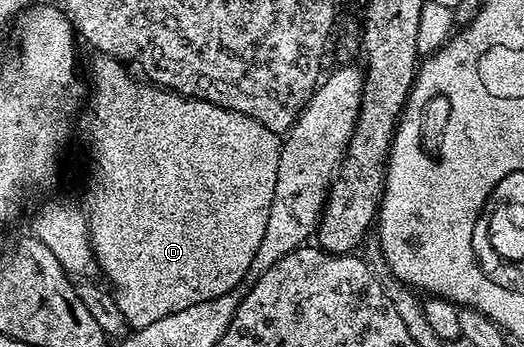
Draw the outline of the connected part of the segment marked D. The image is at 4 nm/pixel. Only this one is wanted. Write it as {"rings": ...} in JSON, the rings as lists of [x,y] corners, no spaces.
{"rings":[[[99,57],[99,60],[97,60],[97,61],[96,61],[96,63],[95,63],[95,96],[93,96],[93,97],[92,97],[92,99],[91,99],[91,111],[89,111],[89,118],[90,118],[90,119],[92,119],[92,121],[94,121],[94,123],[95,123],[95,151],[96,151],[96,153],[97,153],[97,155],[96,155],[96,156],[95,156],[95,158],[94,158],[94,169],[95,169],[95,170],[96,170],[96,171],[97,171],[97,186],[95,186],[95,200],[94,200],[94,201],[93,201],[93,210],[95,210],[95,231],[94,231],[94,233],[92,233],[92,234],[91,234],[91,236],[90,236],[90,239],[91,239],[91,248],[92,248],[92,250],[94,250],[94,251],[95,251],[95,256],[96,256],[96,258],[97,258],[97,259],[98,259],[98,260],[99,260],[99,270],[100,270],[100,272],[102,272],[102,274],[103,274],[103,275],[104,275],[104,276],[105,276],[105,277],[106,277],[106,274],[107,274],[107,279],[108,279],[108,281],[109,281],[109,282],[111,282],[111,283],[112,283],[112,285],[113,285],[113,286],[115,286],[115,291],[116,291],[116,295],[115,295],[115,303],[116,303],[116,305],[117,305],[117,306],[119,306],[119,311],[120,311],[120,313],[121,313],[121,314],[123,314],[123,319],[124,319],[124,321],[125,321],[125,322],[127,322],[127,323],[128,323],[128,325],[129,325],[129,326],[128,326],[128,328],[131,328],[131,329],[138,329],[138,328],[141,328],[141,327],[144,327],[144,326],[145,326],[145,325],[153,325],[153,321],[161,321],[161,317],[169,317],[169,313],[181,313],[181,309],[189,309],[189,305],[201,305],[201,301],[213,301],[213,297],[221,297],[221,296],[222,296],[222,295],[224,295],[224,294],[225,294],[225,293],[229,293],[229,292],[230,292],[230,291],[234,291],[234,290],[236,290],[236,288],[238,288],[238,287],[239,287],[239,286],[240,286],[240,285],[239,285],[239,284],[238,284],[238,283],[239,283],[239,282],[241,282],[241,281],[242,281],[242,282],[244,282],[244,280],[246,280],[246,279],[247,279],[247,270],[248,270],[248,269],[249,269],[249,265],[250,265],[250,264],[251,264],[251,262],[252,262],[252,261],[253,261],[253,256],[254,256],[254,255],[255,255],[255,254],[256,254],[256,253],[257,253],[257,249],[261,249],[261,237],[265,237],[265,225],[269,225],[269,209],[270,209],[270,208],[271,208],[271,202],[272,202],[272,201],[273,201],[273,189],[274,189],[274,188],[275,188],[275,186],[276,186],[276,185],[277,185],[277,165],[278,165],[278,164],[279,164],[279,148],[280,148],[280,146],[281,146],[281,139],[280,139],[280,136],[278,136],[278,135],[275,135],[275,134],[273,134],[273,133],[272,133],[272,132],[271,132],[271,131],[270,131],[270,130],[269,130],[269,129],[265,129],[265,125],[261,125],[261,121],[257,121],[257,120],[256,120],[256,119],[254,119],[254,118],[253,118],[253,117],[249,117],[249,116],[248,116],[248,115],[242,115],[242,114],[241,114],[241,113],[237,113],[237,112],[236,112],[236,111],[230,111],[230,110],[229,110],[229,109],[225,109],[225,108],[224,108],[224,107],[218,107],[218,106],[217,106],[217,105],[213,105],[213,104],[212,104],[212,103],[210,103],[210,102],[209,102],[209,101],[205,101],[205,100],[204,100],[204,99],[193,99],[193,98],[191,98],[191,96],[190,96],[190,95],[179,95],[179,94],[177,94],[177,92],[175,92],[175,91],[167,91],[167,90],[166,90],[166,89],[165,89],[165,88],[164,88],[164,87],[156,87],[156,86],[154,86],[154,85],[152,85],[152,84],[151,84],[151,83],[150,83],[150,82],[147,82],[147,81],[139,81],[139,82],[143,82],[143,83],[134,83],[134,81],[133,81],[133,80],[131,80],[131,75],[130,75],[130,74],[131,74],[131,75],[132,75],[132,72],[131,72],[131,71],[130,71],[130,70],[128,70],[128,68],[127,68],[127,67],[126,67],[126,66],[124,66],[124,64],[123,64],[123,63],[122,63],[122,62],[120,62],[120,60],[118,60],[118,59],[116,59],[116,58],[114,58],[114,57]]]}

